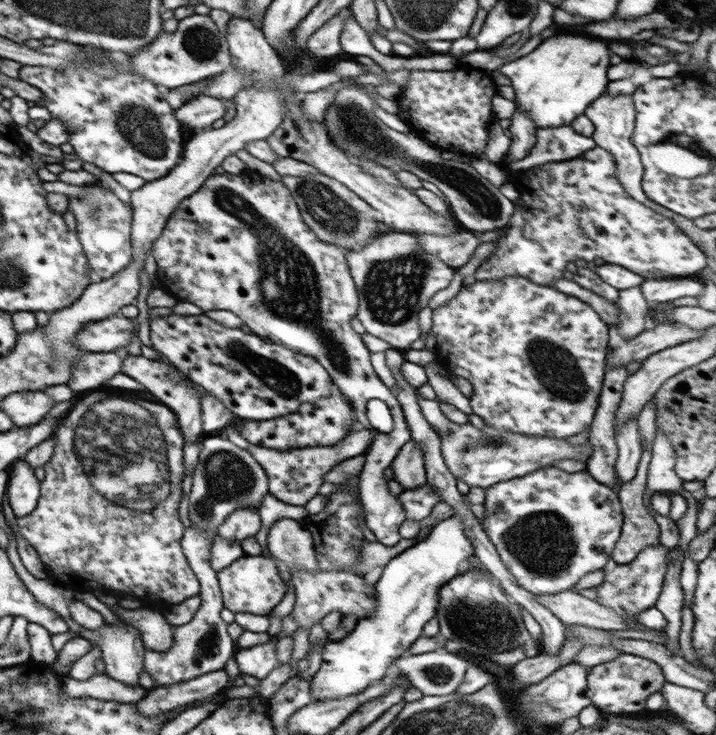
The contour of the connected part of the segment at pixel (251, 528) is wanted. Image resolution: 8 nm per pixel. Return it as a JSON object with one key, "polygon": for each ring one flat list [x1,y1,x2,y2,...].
{"polygon":[[238,508,217,528,217,534,224,540,240,544,260,530,261,521,258,508]]}

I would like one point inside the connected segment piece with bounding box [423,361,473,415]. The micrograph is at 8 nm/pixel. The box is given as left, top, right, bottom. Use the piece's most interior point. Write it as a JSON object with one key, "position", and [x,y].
{"position":[446,391]}

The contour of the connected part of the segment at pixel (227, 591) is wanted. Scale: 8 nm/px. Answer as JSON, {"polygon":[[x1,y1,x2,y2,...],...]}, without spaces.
{"polygon":[[245,554,235,560,230,566,217,572,219,587,223,598,224,608,234,613,246,612,252,615,270,616,273,608,282,602,288,587,280,577,274,558,264,555,251,556]]}

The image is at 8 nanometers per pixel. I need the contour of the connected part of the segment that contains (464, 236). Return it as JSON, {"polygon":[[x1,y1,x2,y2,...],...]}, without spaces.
{"polygon":[[461,229,455,236,434,236,419,234,417,243,432,257,438,257,446,265,458,269,465,265,480,246,480,236]]}

